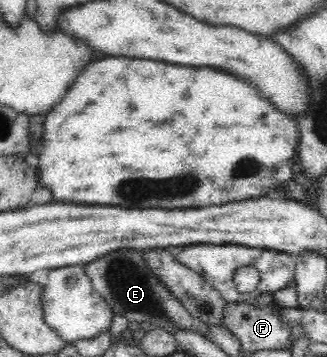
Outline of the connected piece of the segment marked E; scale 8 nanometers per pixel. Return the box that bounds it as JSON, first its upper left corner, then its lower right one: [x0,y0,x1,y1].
[83,249,209,338]

